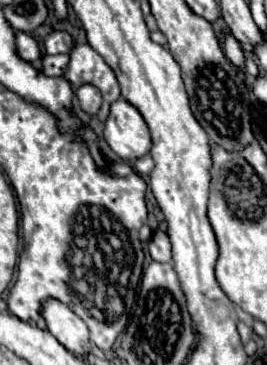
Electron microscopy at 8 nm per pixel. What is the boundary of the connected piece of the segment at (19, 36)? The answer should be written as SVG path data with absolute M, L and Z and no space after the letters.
M16 31L16 47L18 47L18 53L20 53L20 57L24 61L34 63L36 59L42 57L42 51L40 51L38 41L32 35L24 33L24 31Z

